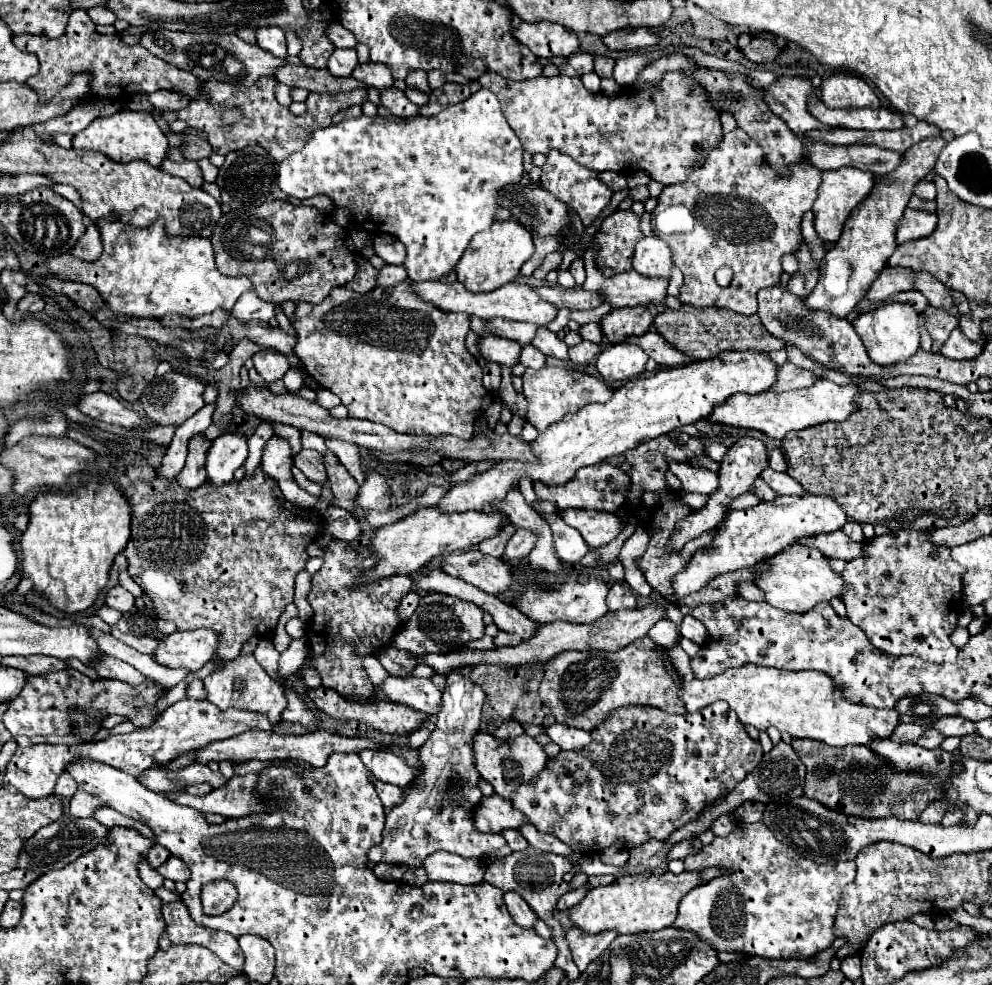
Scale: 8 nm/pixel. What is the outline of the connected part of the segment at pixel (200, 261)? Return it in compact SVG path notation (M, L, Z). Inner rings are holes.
M98 222L96 226L104 242L104 252L96 262L82 262L70 254L64 254L58 258L50 258L46 262L46 268L60 280L76 280L94 286L108 308L114 312L114 316L164 318L166 314L178 314L184 318L198 318L204 314L212 314L218 308L232 312L236 300L244 292L254 290L248 276L230 278L218 272L212 242L206 238L166 238L162 222L156 222L148 228L134 228L122 222Z

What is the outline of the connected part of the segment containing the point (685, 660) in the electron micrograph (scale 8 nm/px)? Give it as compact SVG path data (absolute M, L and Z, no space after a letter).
M674 644L668 648L668 658L674 664L674 668L678 672L682 680L690 682L694 678L694 673L690 666L690 658L686 656L686 652L680 648L680 644Z

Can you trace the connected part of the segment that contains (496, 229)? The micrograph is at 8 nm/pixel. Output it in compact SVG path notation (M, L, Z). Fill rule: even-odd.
M496 220L486 232L478 232L472 240L466 252L462 254L458 266L454 268L458 274L458 280L472 292L490 292L496 290L502 284L512 282L522 264L528 262L534 254L534 242L532 234L518 224L516 220Z

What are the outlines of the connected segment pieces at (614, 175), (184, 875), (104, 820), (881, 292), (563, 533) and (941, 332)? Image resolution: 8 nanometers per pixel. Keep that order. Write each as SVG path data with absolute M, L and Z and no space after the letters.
M604 171L599 174L599 178L614 193L621 191L627 187L627 179L624 174L613 171Z
M170 856L170 858L158 868L158 872L160 872L164 878L170 878L170 880L174 880L174 882L178 882L178 880L188 882L188 880L190 880L190 870L188 870L188 866L186 866L180 858L176 858L176 856Z
M100 806L100 808L96 808L92 818L94 818L94 820L98 820L100 824L108 826L108 828L114 828L114 826L130 826L130 828L136 828L136 830L140 830L140 834L146 834L148 838L152 838L152 840L154 840L152 830L150 830L150 828L146 828L142 822L134 822L132 818L126 818L126 816L118 814L116 810L108 808L108 806Z
M886 266L882 274L878 274L878 278L874 280L874 286L870 286L870 294L866 294L866 298L874 298L874 302L878 302L878 300L886 300L896 292L914 290L914 280L916 280L914 270L902 266L896 268Z
M542 512L540 516L548 522L552 534L554 534L554 546L558 548L560 560L562 560L562 562L570 562L570 564L580 562L590 548L586 546L584 538L578 534L578 530L566 526L556 514L546 514L546 512Z
M928 306L922 312L922 316L926 320L924 326L926 326L928 334L932 336L932 340L938 346L944 346L946 340L948 340L948 336L950 336L950 332L958 326L958 320L956 318L950 318L950 314L946 314L946 312L942 312L942 310L934 308L934 306Z

